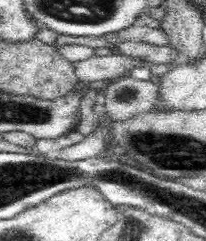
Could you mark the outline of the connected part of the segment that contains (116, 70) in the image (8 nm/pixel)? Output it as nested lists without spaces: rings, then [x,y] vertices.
[[[115,50],[106,57],[93,56],[76,64],[77,77],[84,84],[93,80],[111,82],[121,76],[128,75],[131,69],[154,65],[148,56],[130,56]]]

